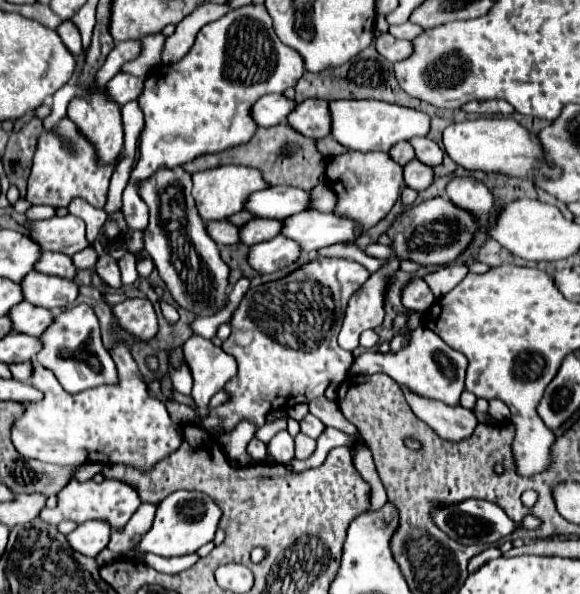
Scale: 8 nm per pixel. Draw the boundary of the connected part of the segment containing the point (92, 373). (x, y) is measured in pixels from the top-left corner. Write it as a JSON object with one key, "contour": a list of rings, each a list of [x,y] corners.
{"contour":[[[80,304],[72,310],[58,314],[54,326],[50,326],[50,330],[46,330],[46,334],[42,334],[40,338],[44,348],[42,354],[38,354],[36,362],[52,370],[66,392],[78,394],[82,390],[96,388],[102,384],[118,384],[116,364],[102,344],[98,318],[90,306]]]}

